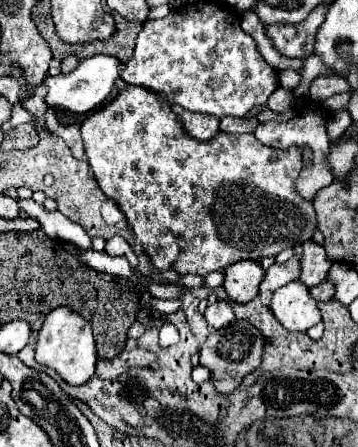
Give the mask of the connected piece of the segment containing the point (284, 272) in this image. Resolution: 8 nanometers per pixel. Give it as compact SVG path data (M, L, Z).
M295 254L295 256L291 256L285 264L273 264L273 266L269 266L267 270L265 270L265 278L261 280L261 284L259 284L259 292L261 292L261 302L267 302L269 298L269 294L273 292L273 290L277 290L277 288L281 288L281 286L285 286L285 282L291 282L291 280L295 280L297 278L297 274L299 274L299 254Z

